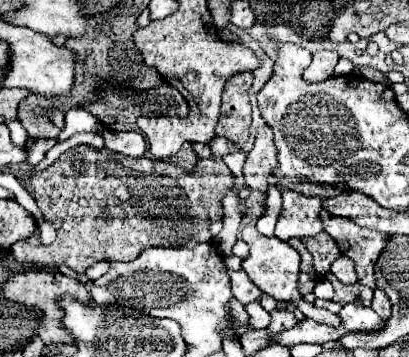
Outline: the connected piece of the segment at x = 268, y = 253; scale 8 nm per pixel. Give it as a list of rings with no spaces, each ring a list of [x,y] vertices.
[[[245,226],[243,228],[243,240],[249,244],[249,256],[245,258],[243,268],[245,268],[247,276],[251,278],[251,282],[263,294],[273,296],[279,302],[291,302],[291,304],[295,304],[305,314],[305,318],[311,318],[311,320],[315,320],[319,324],[327,324],[327,326],[333,326],[333,328],[337,328],[341,324],[341,320],[339,320],[337,314],[333,314],[333,312],[329,312],[325,308],[317,308],[315,304],[303,300],[303,294],[299,292],[299,274],[301,274],[301,270],[299,270],[299,262],[301,262],[299,252],[293,252],[293,248],[287,242],[283,242],[283,240],[279,240],[275,236],[273,238],[261,236],[255,230],[255,226]]]

